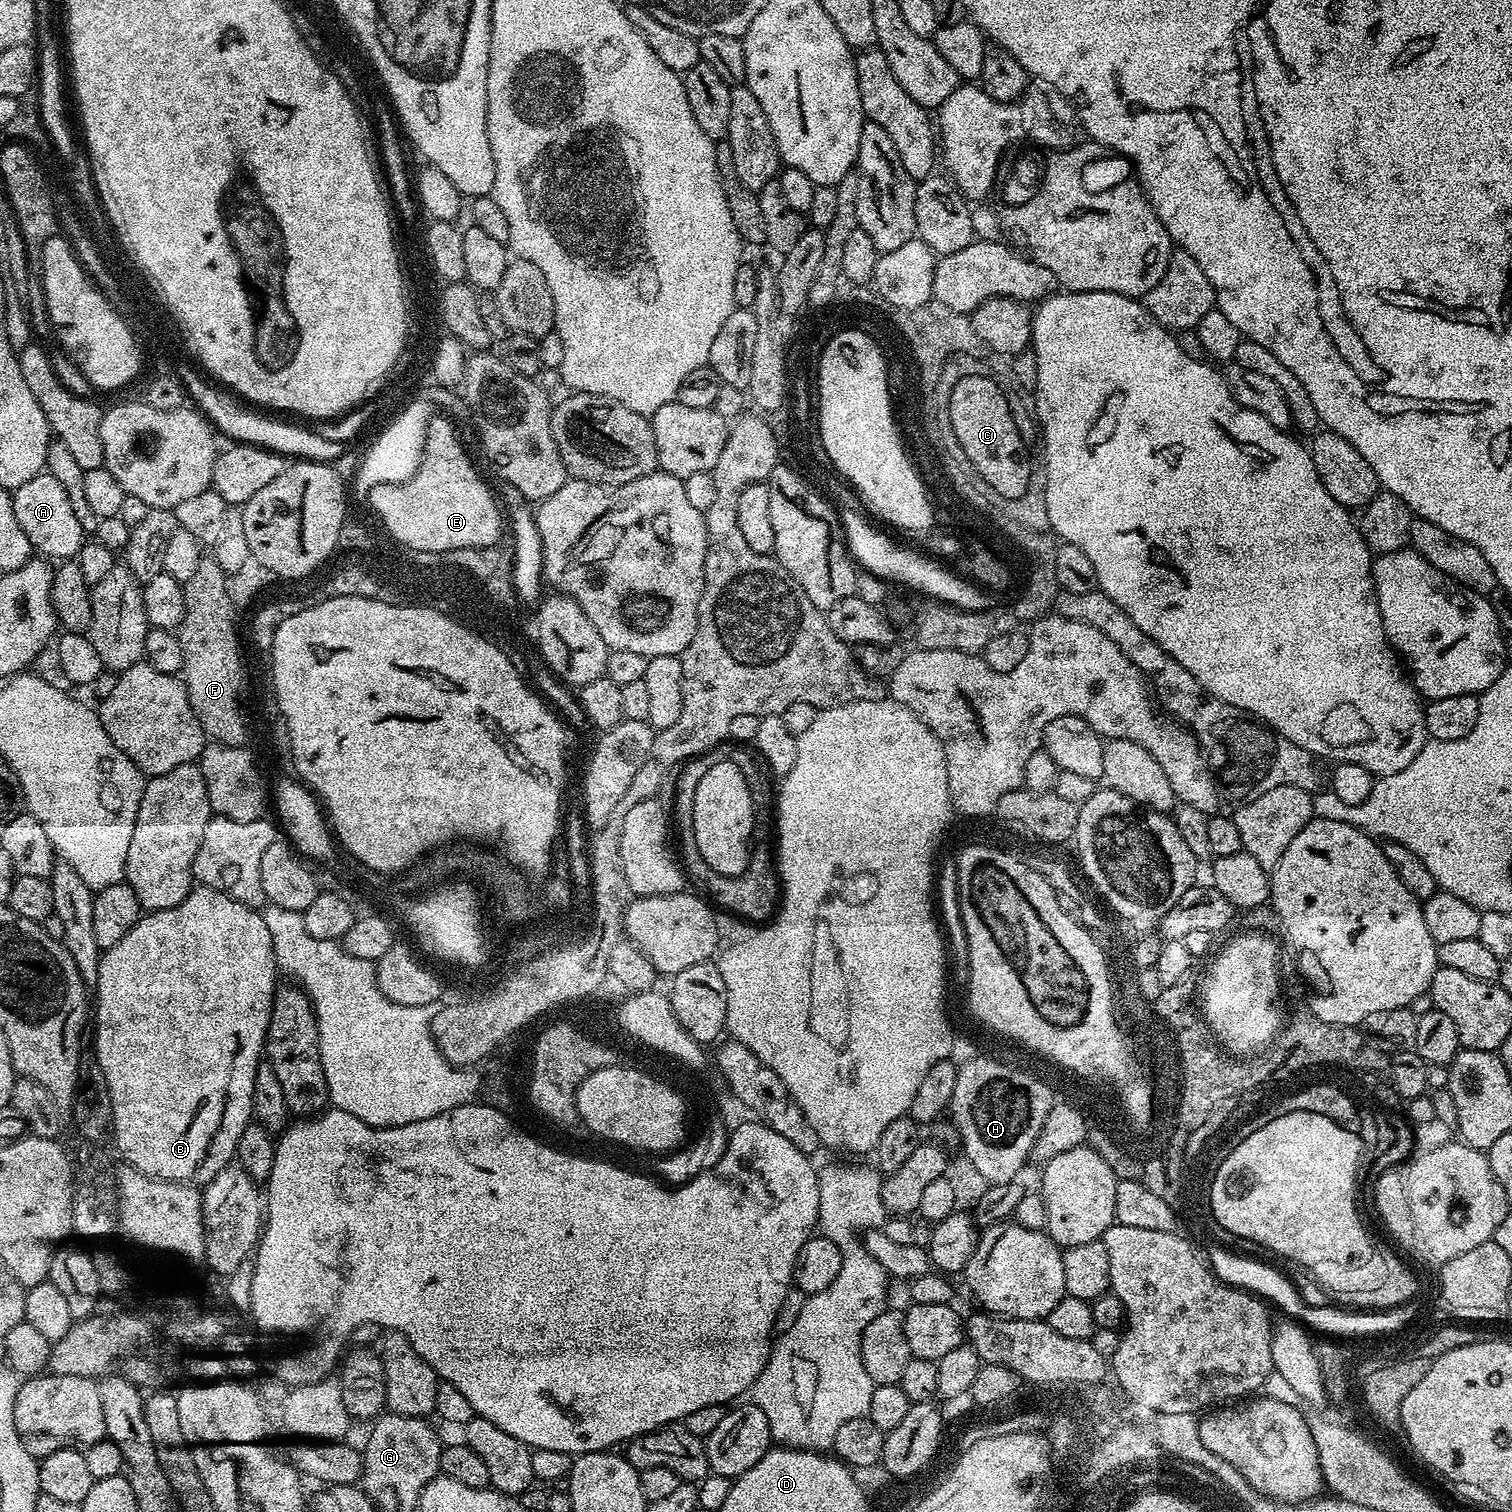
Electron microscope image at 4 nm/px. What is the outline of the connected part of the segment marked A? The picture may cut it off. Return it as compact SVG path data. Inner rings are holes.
M47 474L30 478L30 482L14 489L12 501L14 502L14 515L18 517L26 538L30 538L33 549L41 557L51 558L56 562L68 562L80 553L80 548L86 543L86 534L58 478Z

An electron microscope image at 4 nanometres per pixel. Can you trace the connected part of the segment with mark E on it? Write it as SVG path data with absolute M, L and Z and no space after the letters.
M433 415L426 430L424 457L420 459L418 471L402 484L379 484L366 493L370 508L380 509L389 528L401 540L418 548L488 544L502 530L502 520L496 517L501 505L476 473L455 426L447 415Z

